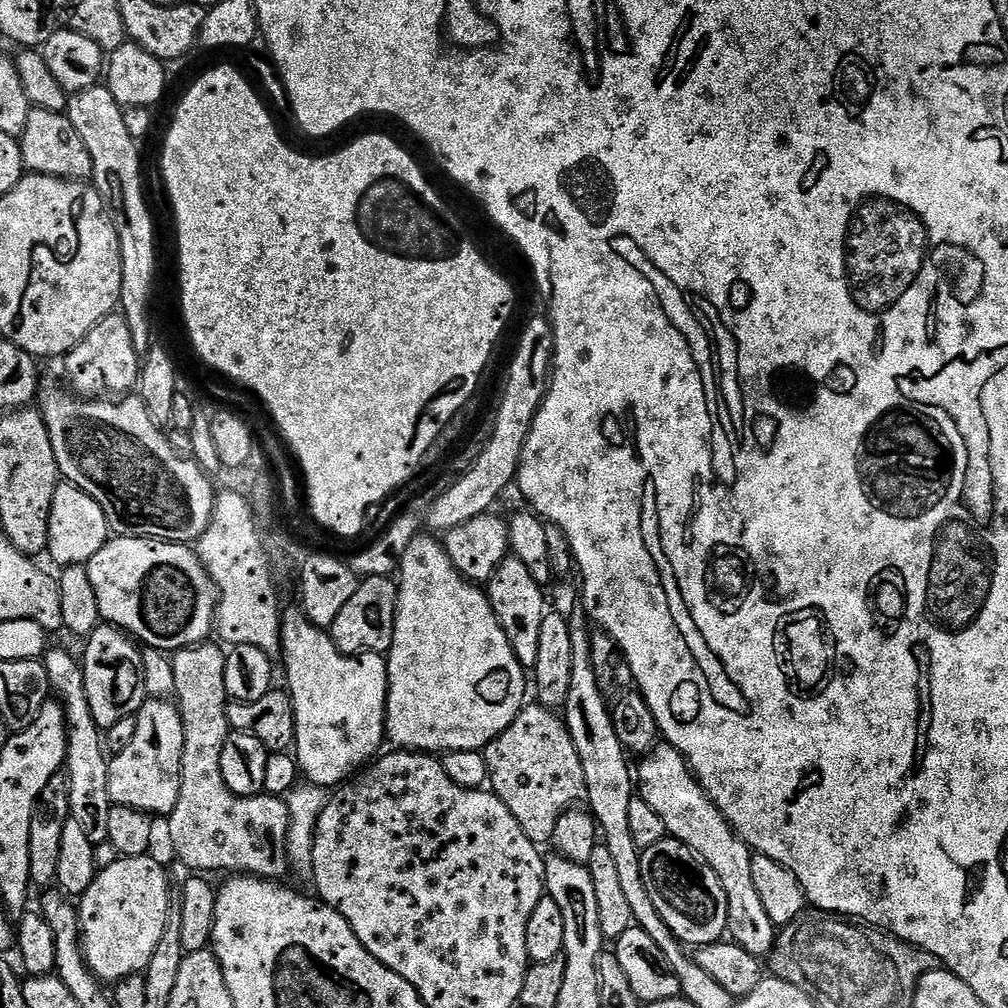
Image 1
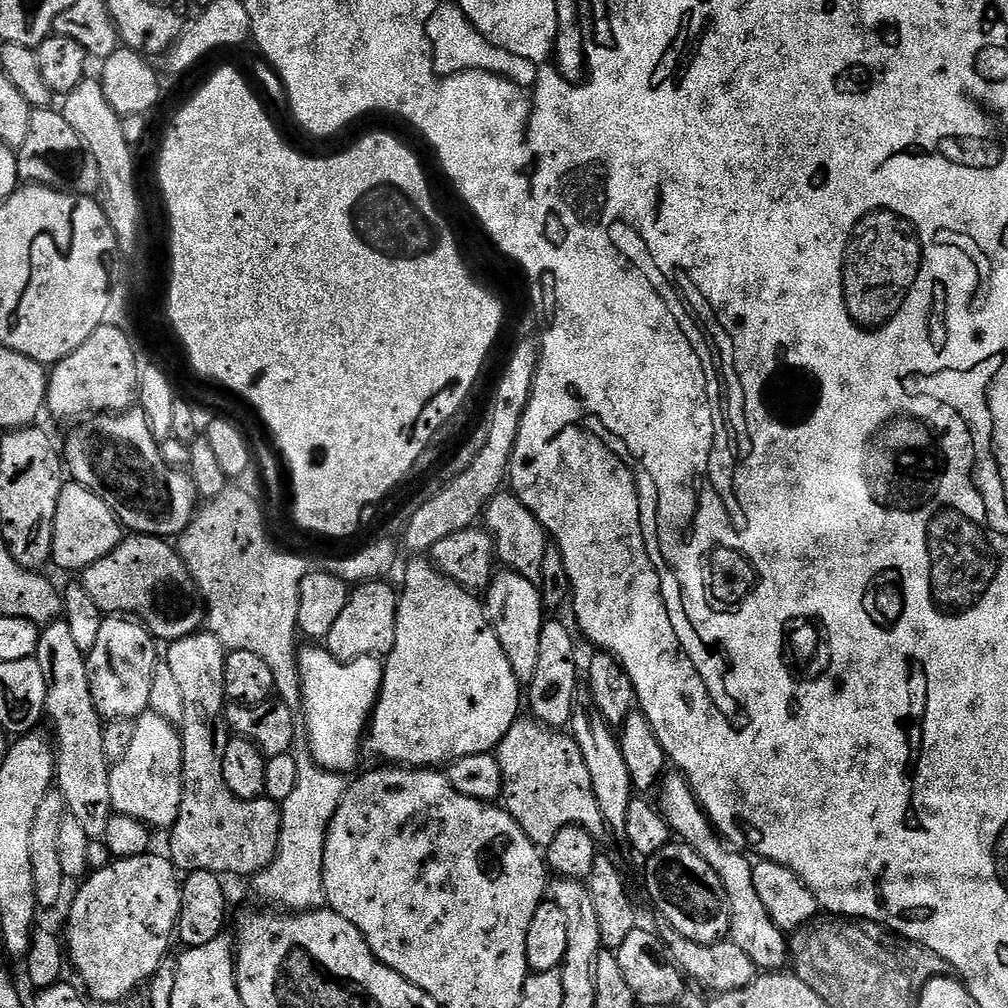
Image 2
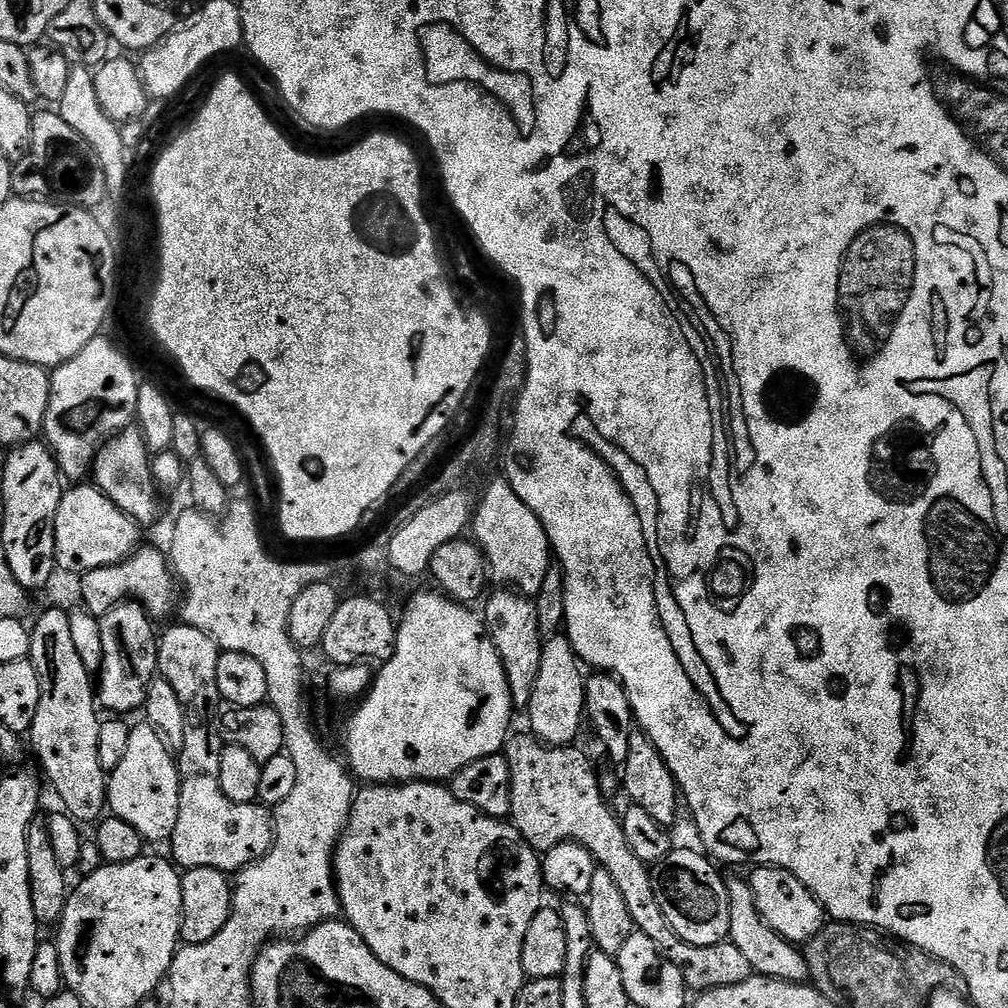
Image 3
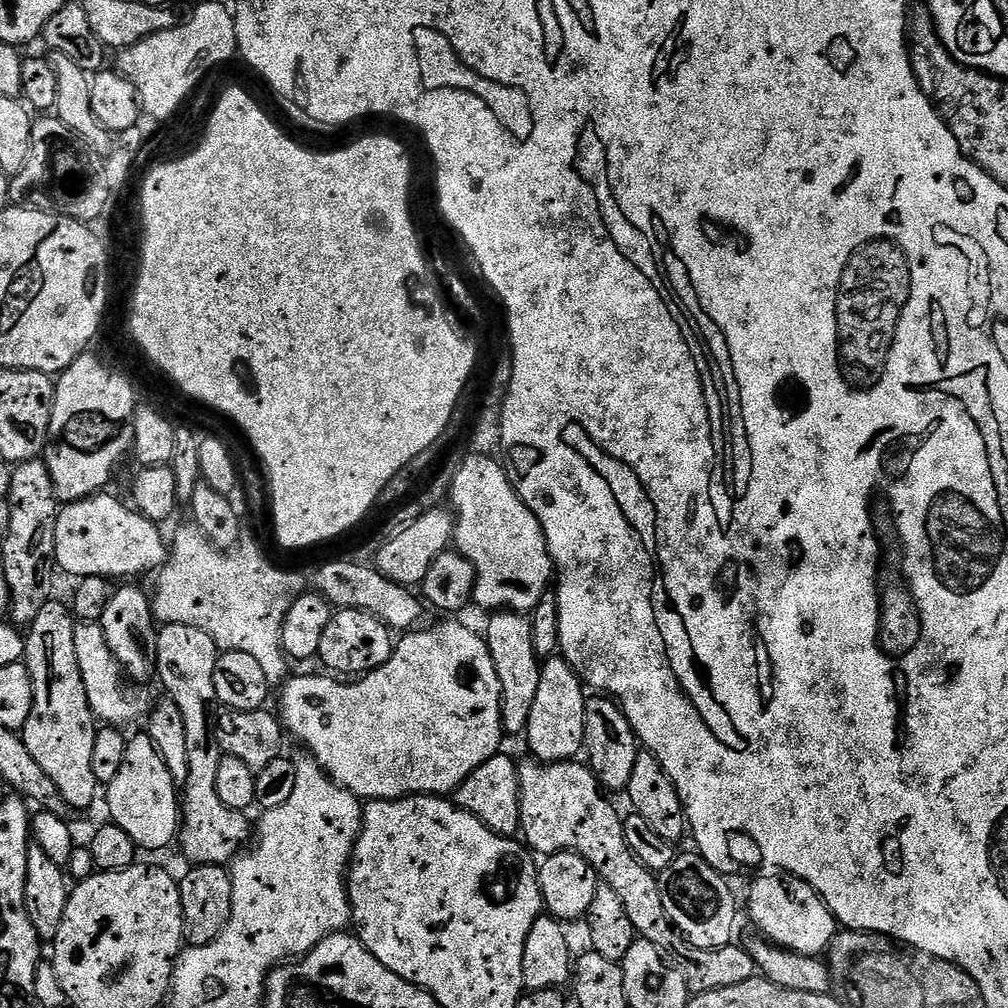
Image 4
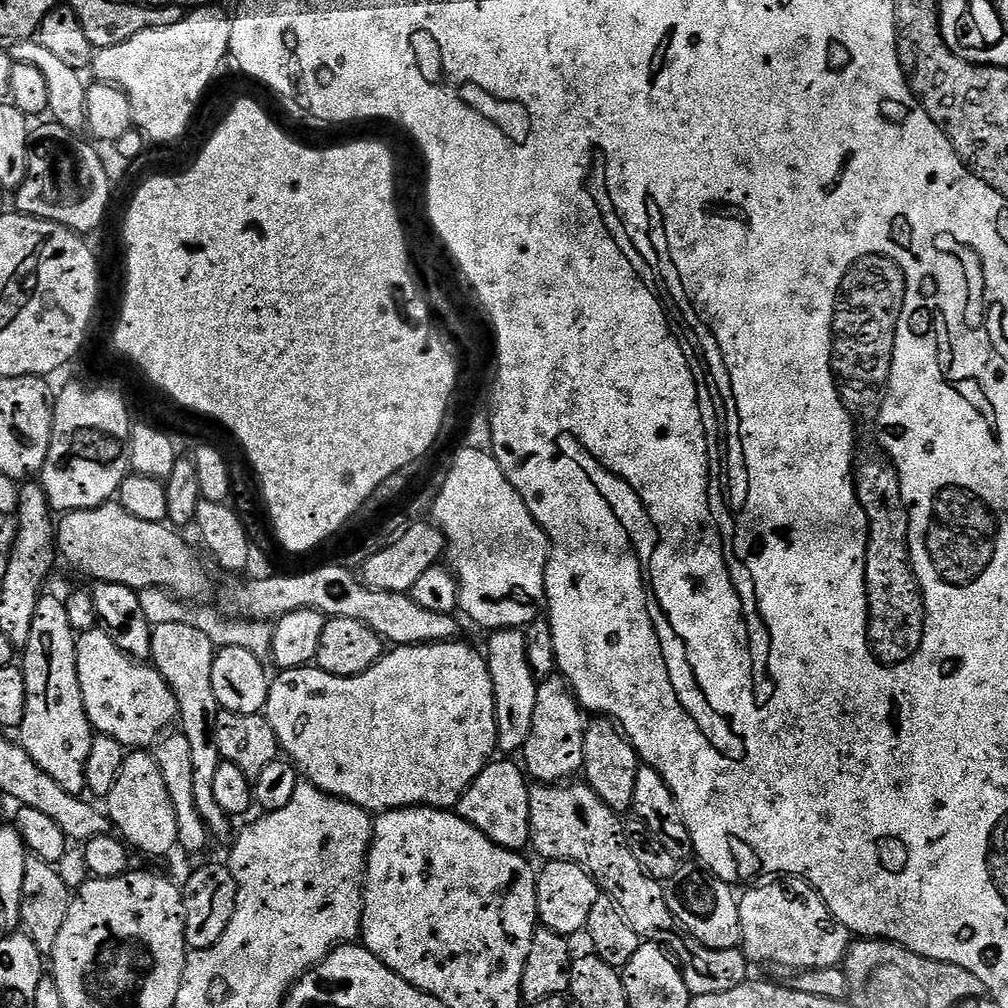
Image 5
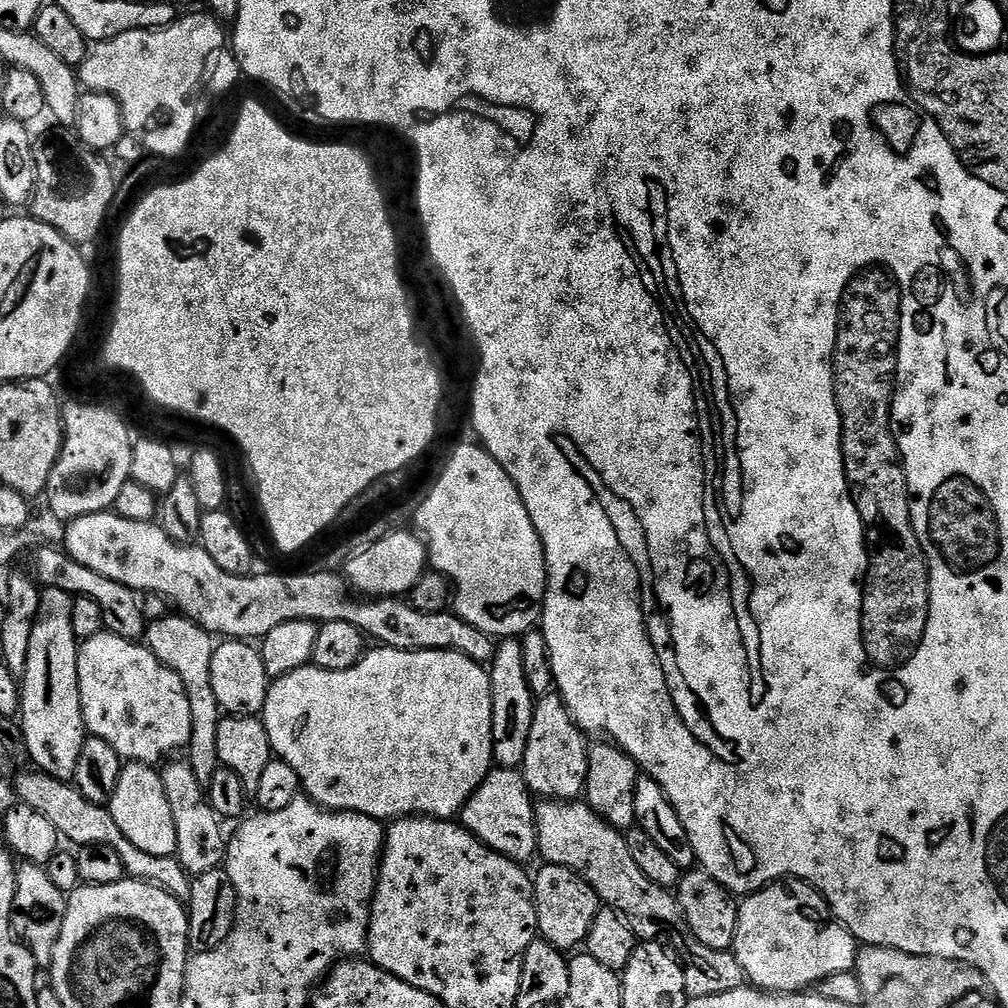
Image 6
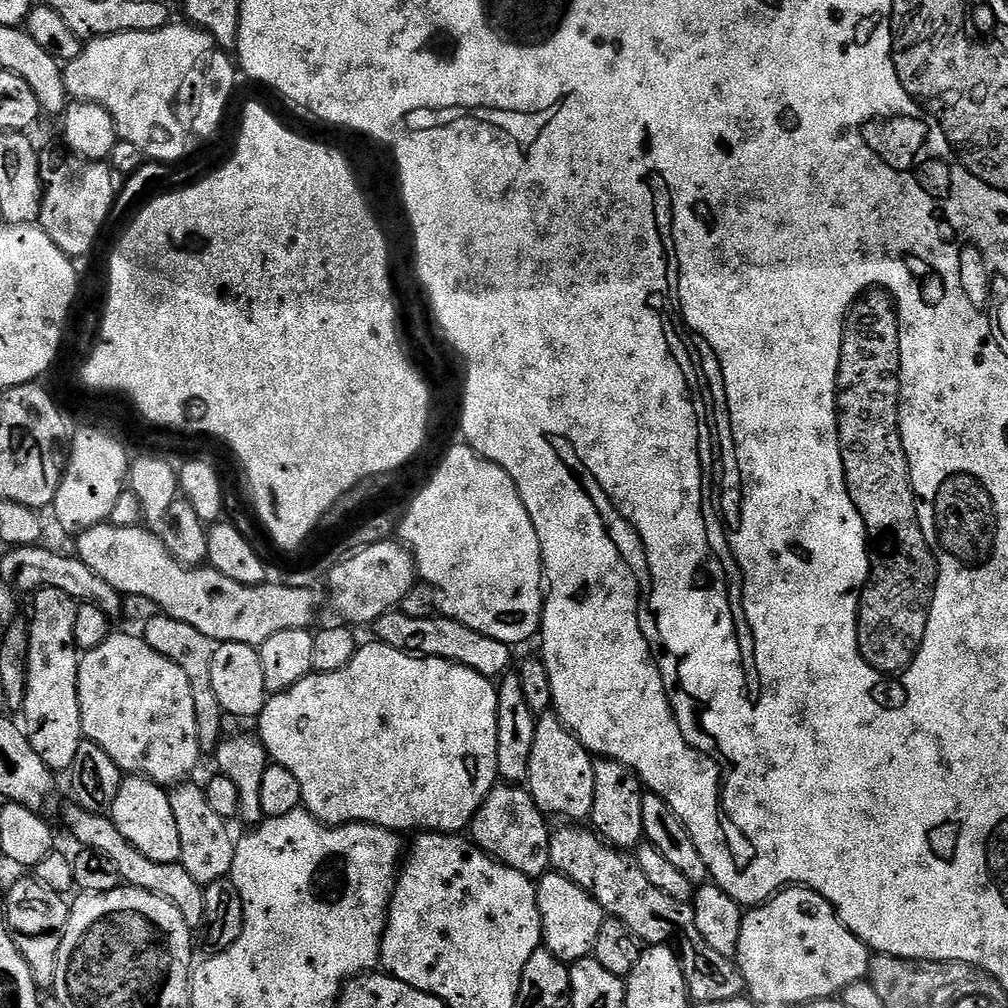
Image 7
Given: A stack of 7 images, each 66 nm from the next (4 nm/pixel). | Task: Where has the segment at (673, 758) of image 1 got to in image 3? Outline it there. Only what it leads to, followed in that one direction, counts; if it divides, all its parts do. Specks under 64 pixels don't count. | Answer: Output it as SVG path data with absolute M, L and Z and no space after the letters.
M747 879L727 881L730 898L730 930L728 940L738 946L739 952L750 962L753 973L791 984L802 984L809 979L808 963L803 951L786 938L782 938L770 925L760 919L760 911L754 902L752 885Z

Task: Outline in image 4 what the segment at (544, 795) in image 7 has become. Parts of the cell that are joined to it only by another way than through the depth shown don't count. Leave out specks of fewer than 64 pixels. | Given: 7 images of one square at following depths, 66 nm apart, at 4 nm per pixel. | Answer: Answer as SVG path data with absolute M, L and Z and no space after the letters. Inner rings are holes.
M557 654L547 657L540 669L538 695L530 709L530 722L526 739L535 759L546 764L563 760L576 760L584 752L584 702L586 688L579 674ZM579 754L579 755L578 755Z

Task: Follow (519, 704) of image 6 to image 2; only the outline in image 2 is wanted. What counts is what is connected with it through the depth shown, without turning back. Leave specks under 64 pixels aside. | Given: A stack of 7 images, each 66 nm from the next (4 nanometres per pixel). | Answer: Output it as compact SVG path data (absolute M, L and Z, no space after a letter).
M511 570L497 571L486 589L482 603L494 634L498 634L498 642L502 642L502 650L506 650L506 658L510 658L510 666L514 666L514 674L521 685L531 684L538 670L538 641L542 639L542 626L546 619L546 609L537 581L527 580L522 574Z

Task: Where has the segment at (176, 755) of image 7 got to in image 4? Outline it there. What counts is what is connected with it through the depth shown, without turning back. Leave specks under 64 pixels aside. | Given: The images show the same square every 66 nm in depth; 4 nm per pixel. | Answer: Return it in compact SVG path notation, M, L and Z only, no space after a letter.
M80 622L74 630L74 651L78 657L78 670L82 670L82 682L86 686L86 698L90 698L92 713L97 721L108 726L125 726L135 720L143 721L151 712L153 697L143 692L143 687L129 682L120 663L114 658L110 646L106 642L106 634L99 623Z

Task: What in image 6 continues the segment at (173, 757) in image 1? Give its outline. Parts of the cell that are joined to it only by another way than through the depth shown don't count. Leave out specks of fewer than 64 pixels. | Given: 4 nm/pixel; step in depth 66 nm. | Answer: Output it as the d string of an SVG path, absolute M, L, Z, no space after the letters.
M125 763L121 767L112 800L106 807L114 822L118 822L118 830L122 830L122 834L126 834L126 838L130 838L130 842L134 842L138 850L146 850L146 854L155 856L175 856L178 834L174 834L174 814L170 814L170 802L166 799L166 790L162 790L160 772L153 765Z

